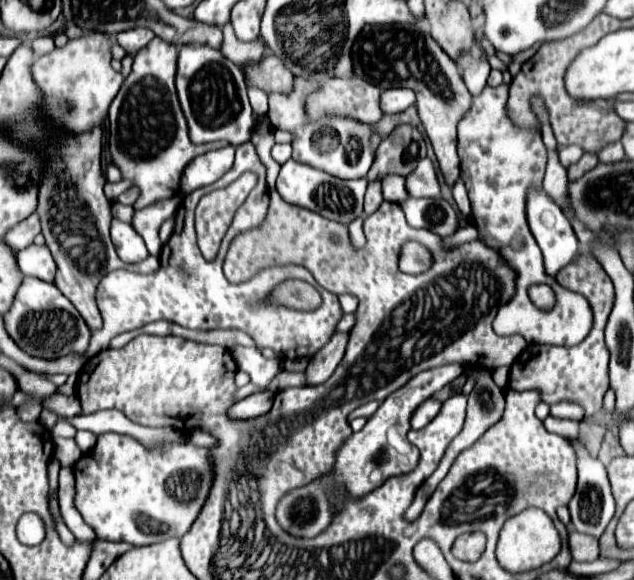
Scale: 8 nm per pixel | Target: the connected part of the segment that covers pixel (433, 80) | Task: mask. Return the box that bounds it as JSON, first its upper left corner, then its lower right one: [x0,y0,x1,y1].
[352,25,470,185]

